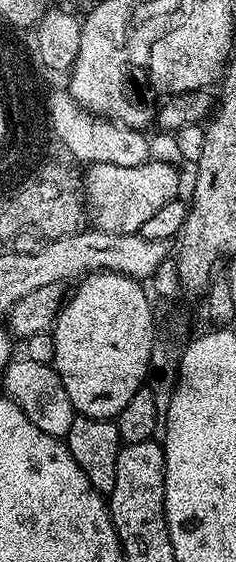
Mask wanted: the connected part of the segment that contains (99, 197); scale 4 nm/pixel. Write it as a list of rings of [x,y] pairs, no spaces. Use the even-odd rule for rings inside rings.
[[[147,162],[133,168],[94,164],[82,175],[82,194],[86,219],[95,230],[106,233],[137,234],[149,217],[154,217],[162,205],[174,201],[181,194],[180,175],[170,163]]]

